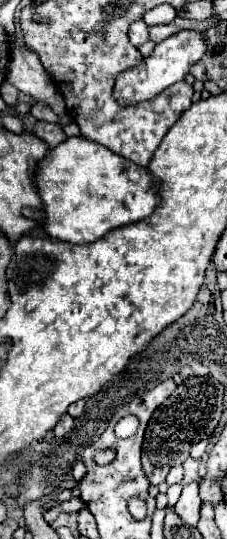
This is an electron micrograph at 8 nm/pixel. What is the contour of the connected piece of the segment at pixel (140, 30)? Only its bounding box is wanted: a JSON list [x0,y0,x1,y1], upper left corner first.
[128,20,150,48]

